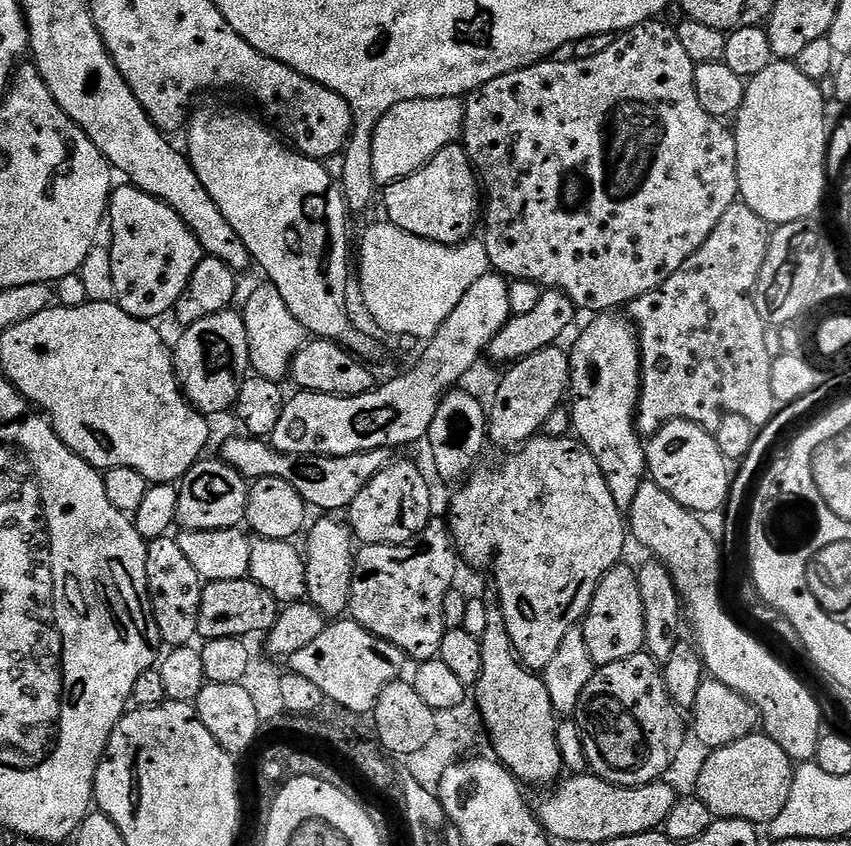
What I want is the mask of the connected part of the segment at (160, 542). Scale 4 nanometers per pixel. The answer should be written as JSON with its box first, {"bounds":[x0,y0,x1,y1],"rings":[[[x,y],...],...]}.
{"bounds":[147,535,204,646],"rings":[[[171,535],[149,540],[147,545],[148,597],[154,614],[154,622],[160,631],[160,639],[168,646],[191,645],[198,636],[198,610],[204,589],[198,570],[190,566],[186,554],[182,554],[182,546],[178,546],[178,542]]]}

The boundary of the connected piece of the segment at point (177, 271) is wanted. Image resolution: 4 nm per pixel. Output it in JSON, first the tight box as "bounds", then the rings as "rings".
{"bounds":[107,187,202,322],"rings":[[[117,187],[108,202],[107,219],[110,224],[112,220],[113,232],[110,261],[114,278],[114,300],[122,310],[126,310],[126,314],[139,320],[156,322],[159,321],[159,316],[164,316],[167,312],[169,315],[175,309],[178,298],[182,298],[190,282],[190,274],[194,274],[198,262],[202,259],[200,243],[166,202],[137,188],[123,187]]]}

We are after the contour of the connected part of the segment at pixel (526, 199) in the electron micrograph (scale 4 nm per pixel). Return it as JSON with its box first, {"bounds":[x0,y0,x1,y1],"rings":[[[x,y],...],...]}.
{"bounds":[462,22,740,314],"rings":[[[649,22],[639,24],[628,29],[627,32],[621,32],[613,39],[610,46],[606,46],[606,50],[602,50],[602,54],[594,54],[594,58],[582,58],[581,60],[573,60],[571,58],[549,58],[540,61],[539,64],[531,64],[529,68],[523,68],[517,72],[510,74],[502,74],[502,78],[494,78],[494,82],[486,82],[486,86],[482,86],[477,92],[468,93],[463,101],[464,106],[464,130],[462,133],[462,147],[468,152],[468,157],[472,160],[472,166],[476,169],[479,183],[482,185],[483,191],[486,193],[486,207],[482,212],[482,239],[486,246],[486,254],[488,255],[489,265],[499,275],[507,278],[509,281],[529,280],[532,284],[541,284],[541,289],[547,290],[556,288],[559,292],[564,292],[576,304],[577,309],[590,312],[589,314],[611,313],[613,310],[620,310],[623,304],[628,304],[631,300],[636,300],[639,296],[647,297],[655,288],[660,288],[662,282],[675,274],[682,266],[682,262],[689,260],[693,254],[706,242],[706,238],[710,238],[710,234],[714,230],[714,226],[718,226],[718,222],[722,222],[722,214],[726,214],[726,210],[730,210],[732,204],[737,203],[740,187],[738,186],[738,154],[736,153],[736,137],[733,129],[728,128],[723,119],[706,114],[706,110],[702,110],[702,102],[698,102],[698,94],[694,90],[694,70],[696,65],[693,64],[689,56],[686,55],[686,49],[682,46],[682,42],[678,42],[678,34],[675,27],[667,28],[664,24],[656,24],[660,22]]]}

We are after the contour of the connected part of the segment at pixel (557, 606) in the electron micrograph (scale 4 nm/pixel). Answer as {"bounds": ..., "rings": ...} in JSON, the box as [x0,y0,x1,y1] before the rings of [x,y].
{"bounds":[446,434,626,674],"rings":[[[537,434],[512,455],[516,454],[517,456],[510,457],[501,468],[481,467],[479,470],[473,471],[453,491],[457,492],[452,496],[452,505],[448,508],[446,523],[452,529],[452,542],[456,545],[459,559],[465,565],[471,565],[477,570],[487,570],[486,568],[492,564],[492,576],[496,579],[494,591],[500,600],[501,610],[506,618],[506,630],[510,630],[512,646],[520,658],[520,663],[525,668],[530,668],[533,672],[540,674],[553,661],[554,654],[557,653],[558,646],[562,643],[562,638],[565,638],[570,628],[579,625],[588,615],[588,607],[592,605],[592,599],[604,575],[621,563],[623,556],[620,555],[624,552],[624,536],[626,540],[626,516],[614,504],[614,497],[610,494],[609,487],[606,486],[606,478],[602,474],[602,470],[598,470],[598,462],[594,462],[588,445],[580,443],[571,435],[545,436]]]}

